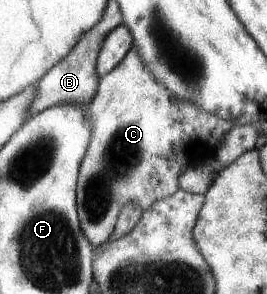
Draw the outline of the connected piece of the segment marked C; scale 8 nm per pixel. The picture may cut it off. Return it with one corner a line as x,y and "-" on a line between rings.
136,47
129,50
116,69
101,76
97,91
85,111
91,118
93,132
90,146
78,168
76,201
81,229
94,249
114,234
119,213
126,205
135,203
144,212
153,203
172,197
179,189
180,173
195,160
204,160
206,155
216,154
231,128
238,126
234,119
222,118
220,115
205,111
196,103
177,99
167,86
155,79

